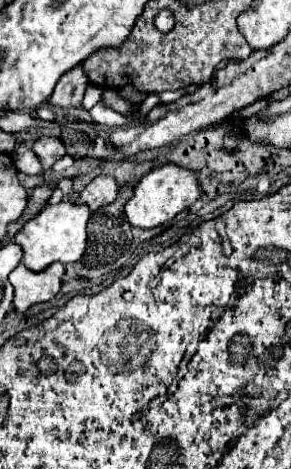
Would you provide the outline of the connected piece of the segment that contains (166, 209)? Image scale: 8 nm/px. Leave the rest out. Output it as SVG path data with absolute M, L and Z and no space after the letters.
M164 163L160 167L154 167L134 187L134 195L128 199L124 213L130 221L130 225L150 229L156 225L162 225L170 219L174 219L180 211L188 209L194 201L202 197L202 185L200 185L200 171L186 169L174 163Z

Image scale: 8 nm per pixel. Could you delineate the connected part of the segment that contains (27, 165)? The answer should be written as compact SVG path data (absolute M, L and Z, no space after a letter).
M18 147L14 151L14 163L16 163L16 169L22 171L22 173L26 173L26 175L40 175L42 173L42 161L30 149Z

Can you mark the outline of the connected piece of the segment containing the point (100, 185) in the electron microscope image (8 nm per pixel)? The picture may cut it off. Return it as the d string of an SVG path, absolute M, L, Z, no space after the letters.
M98 175L84 187L84 191L78 197L78 203L86 203L92 211L96 211L98 207L112 203L116 199L116 193L118 193L118 183L114 181L114 177Z

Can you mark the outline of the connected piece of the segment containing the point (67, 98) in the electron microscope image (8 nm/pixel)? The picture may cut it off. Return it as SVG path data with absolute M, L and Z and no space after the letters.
M82 63L72 67L72 71L66 71L60 81L54 87L54 93L50 97L50 103L58 107L76 107L82 103L84 91L88 87L88 77L82 69Z

